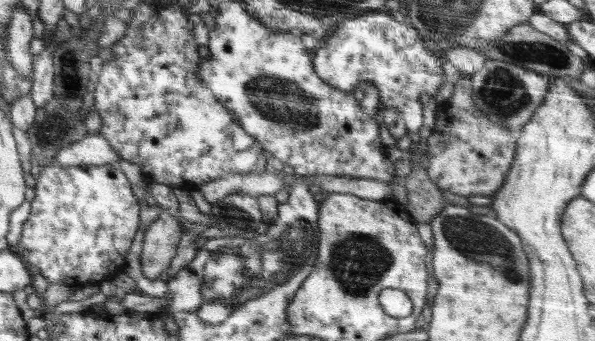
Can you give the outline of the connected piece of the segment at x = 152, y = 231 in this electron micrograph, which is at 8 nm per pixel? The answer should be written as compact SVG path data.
M160 211L158 219L145 232L141 253L141 270L146 279L158 279L165 274L176 256L182 236L182 223L167 211Z

